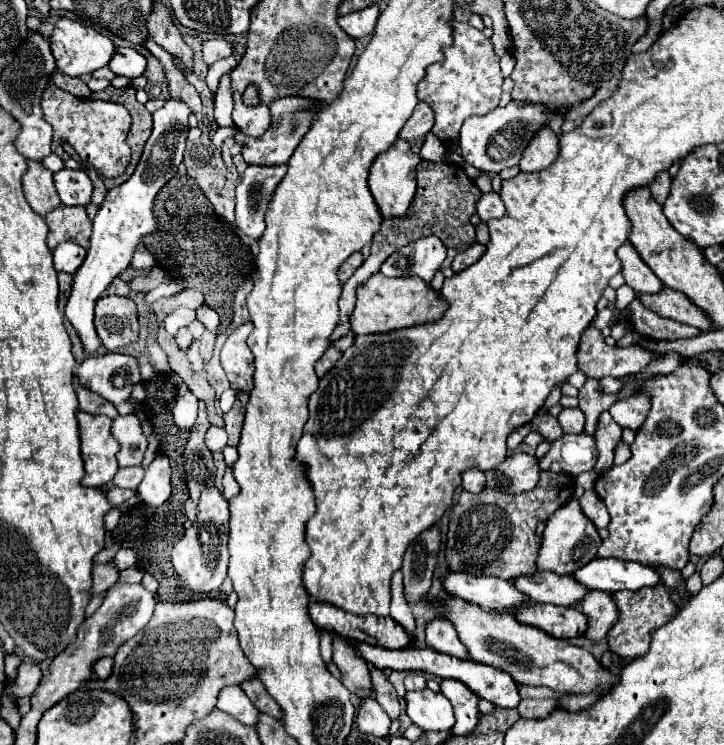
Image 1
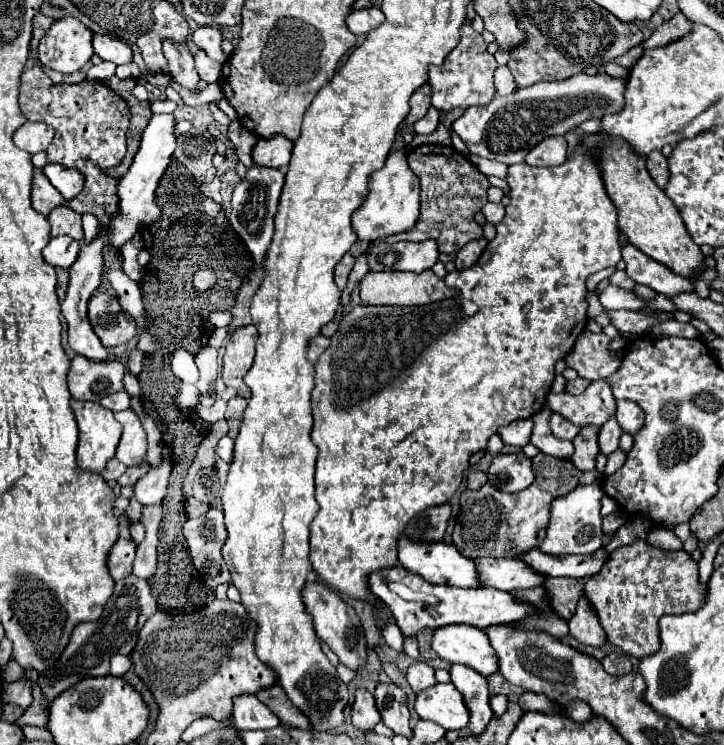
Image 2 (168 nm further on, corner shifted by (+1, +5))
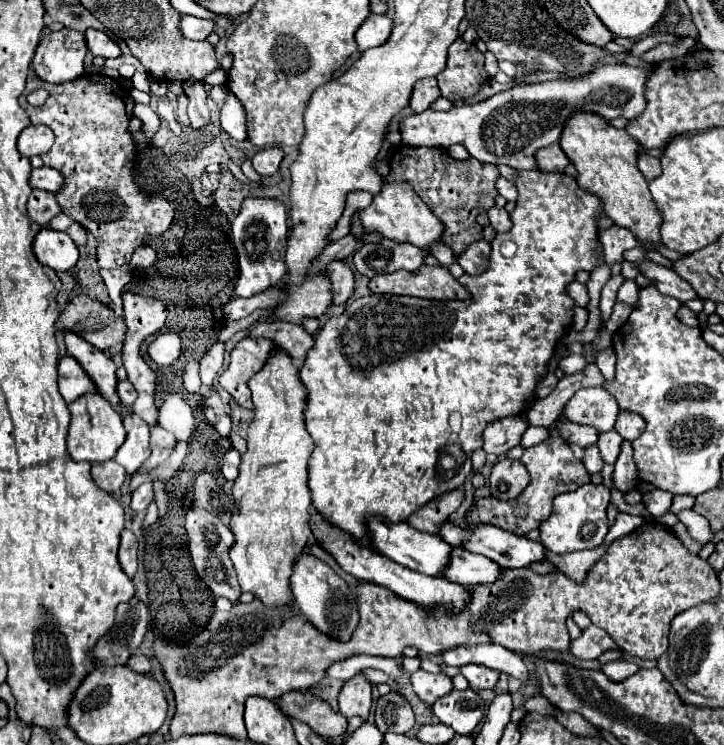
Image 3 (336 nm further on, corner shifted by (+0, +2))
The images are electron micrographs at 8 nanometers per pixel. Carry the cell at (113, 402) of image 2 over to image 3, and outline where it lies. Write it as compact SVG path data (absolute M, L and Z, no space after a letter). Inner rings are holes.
M129 379L121 381L121 383L117 385L117 391L119 391L119 397L121 397L121 403L123 403L123 405L133 405L133 401L137 399L137 391L135 391L135 387L131 385Z

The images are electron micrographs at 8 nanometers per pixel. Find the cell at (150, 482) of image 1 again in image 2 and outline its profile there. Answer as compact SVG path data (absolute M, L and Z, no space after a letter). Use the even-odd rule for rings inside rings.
M164 456L160 462L162 462L160 466L152 466L148 474L144 474L134 486L134 494L144 506L160 504L168 492L168 478L170 478L172 464Z

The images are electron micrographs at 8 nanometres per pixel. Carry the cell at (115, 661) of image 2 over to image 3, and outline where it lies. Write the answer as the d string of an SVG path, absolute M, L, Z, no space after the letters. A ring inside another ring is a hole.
M133 655L127 665L139 673L149 673L151 671L151 657L149 655Z

